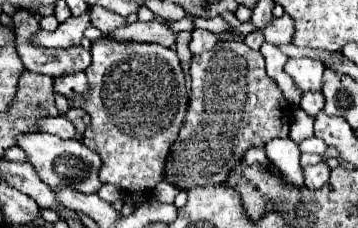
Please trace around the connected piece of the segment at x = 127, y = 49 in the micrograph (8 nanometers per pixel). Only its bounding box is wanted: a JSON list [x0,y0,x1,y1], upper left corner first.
[70,40,188,194]

